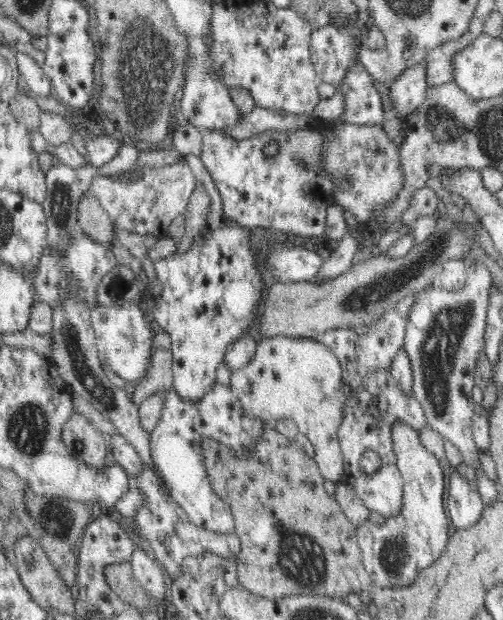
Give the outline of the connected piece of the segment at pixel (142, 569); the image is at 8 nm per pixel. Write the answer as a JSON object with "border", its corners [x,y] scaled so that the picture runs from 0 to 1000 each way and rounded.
{"border":[[[270,884],[258,906],[272,937],[302,952],[314,966],[324,968],[330,953],[326,923],[300,892]]]}

